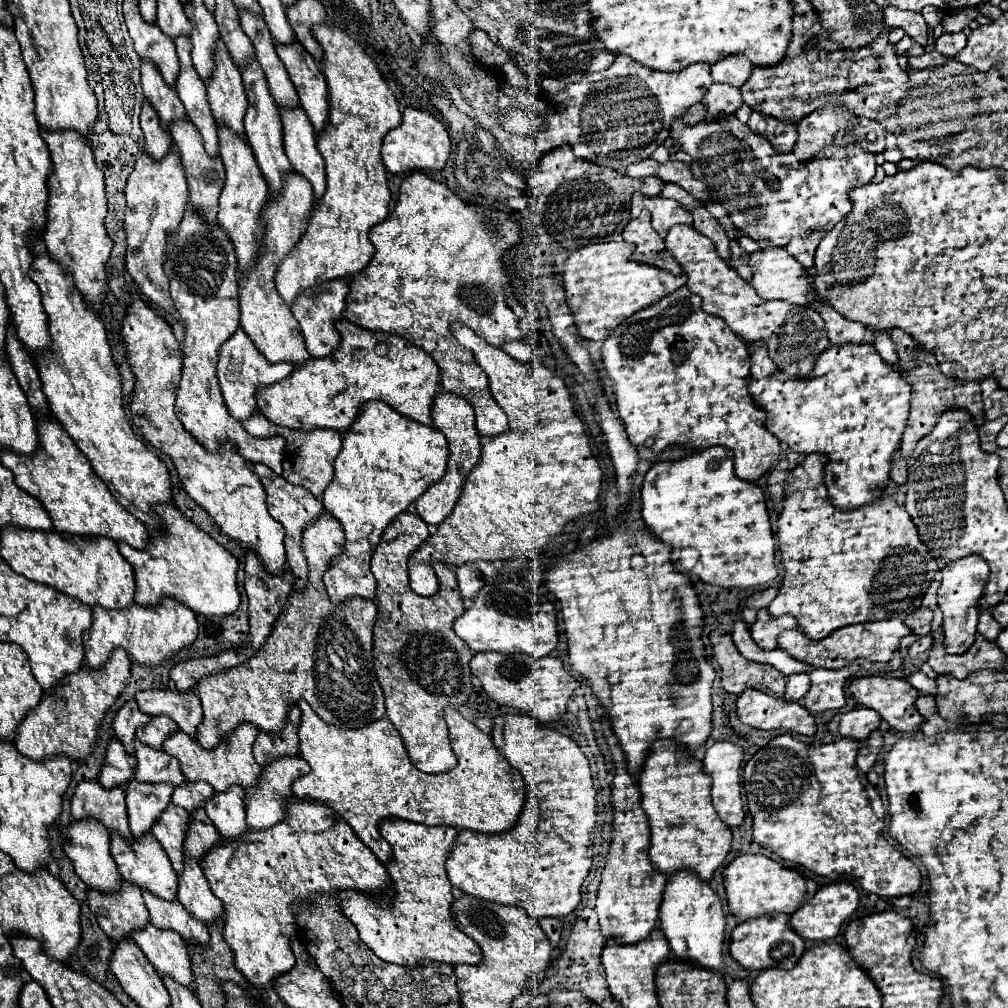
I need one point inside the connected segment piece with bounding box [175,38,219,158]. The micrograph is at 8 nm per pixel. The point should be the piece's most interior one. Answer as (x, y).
(191, 90)

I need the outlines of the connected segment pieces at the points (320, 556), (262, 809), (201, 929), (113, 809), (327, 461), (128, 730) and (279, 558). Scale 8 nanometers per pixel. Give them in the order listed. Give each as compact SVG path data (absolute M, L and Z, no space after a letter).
M323 512L319 520L303 532L303 552L309 564L309 582L305 592L293 592L289 596L289 606L275 622L273 634L249 662L223 674L207 676L197 684L197 692L203 704L203 724L197 732L197 742L205 750L217 748L221 738L231 736L231 732L243 722L249 722L263 732L279 734L287 722L289 708L301 698L313 706L321 720L337 728L363 728L365 724L385 718L385 698L373 670L373 626L377 620L377 606L371 600L349 600L345 608L337 608L331 604L323 584L323 566L329 566L331 560L341 556L343 548L345 534L341 524Z
M301 756L281 758L273 764L269 764L267 768L263 768L261 784L257 788L253 788L253 792L247 792L247 796L245 796L245 800L247 800L247 804L245 804L247 806L247 824L251 830L265 830L265 828L271 828L287 818L287 802L293 798L291 784L293 784L293 780L309 774L309 768L311 766Z
M143 892L143 900L149 908L153 926L177 932L187 944L209 944L207 926L203 926L199 920L193 920L193 916L189 916L179 902L165 904L165 900L157 900L157 896L149 896L149 892Z
M81 782L71 800L71 814L75 820L97 820L107 830L121 834L127 842L133 842L127 820L127 804L123 788L113 788L113 792L101 788L99 782Z
M261 412L253 414L249 420L243 422L245 430L253 436L283 436L287 440L287 448L285 448L285 456L283 456L283 478L295 486L303 486L305 490L309 490L315 498L321 498L325 488L331 484L333 478L333 462L341 452L341 434L337 430L311 430L311 432L301 432L301 430L291 430L291 428L283 428L283 426L275 426L271 424Z
M129 700L129 702L119 710L119 714L117 714L115 722L113 722L113 730L115 730L119 742L125 746L125 750L127 750L129 754L135 752L135 746L133 746L133 742L135 742L135 730L137 730L139 726L147 726L149 720L151 720L151 716L143 714L143 712L137 708L137 702L135 702L135 700Z
M135 296L133 304L127 308L125 328L121 334L127 344L129 366L137 378L131 402L133 424L139 426L143 438L151 446L157 446L173 458L185 492L217 522L223 534L241 542L245 550L255 552L269 574L285 574L287 556L283 546L283 526L269 516L263 484L255 476L251 464L241 460L237 452L205 452L175 414L175 382L181 380L183 360L171 326L151 306Z

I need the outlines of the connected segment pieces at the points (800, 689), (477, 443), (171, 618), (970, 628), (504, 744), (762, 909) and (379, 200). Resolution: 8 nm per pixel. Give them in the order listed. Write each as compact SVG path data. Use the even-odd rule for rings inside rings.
M791 674L787 676L787 688L785 688L785 700L789 702L797 702L801 700L807 692L809 692L809 674Z
M441 390L439 396L435 396L431 414L433 414L435 428L439 428L449 442L449 466L447 466L445 476L437 484L429 486L429 490L415 502L415 510L427 524L439 526L453 512L453 508L455 508L455 504L463 492L463 484L465 484L469 472L481 460L481 438L479 438L479 432L475 428L473 408L467 404L467 400L453 396L451 392Z
M165 600L161 606L163 608L137 608L137 604L133 604L123 612L93 608L93 626L83 632L83 648L89 668L99 670L117 648L123 648L131 660L149 668L161 666L183 648L189 648L197 640L197 618L189 608L173 604L173 600Z
M969 554L947 564L941 570L941 588L939 588L939 608L943 612L943 630L945 630L945 646L949 654L965 652L977 634L977 618L979 618L979 600L983 596L985 584L989 580L989 566L977 554Z
M503 714L503 716L497 716L495 718L495 726L493 726L493 744L495 748L507 758L507 762L517 768L521 772L521 776L525 778L527 782L527 802L525 802L525 808L515 824L515 828L511 828L509 832L505 834L479 834L479 832L471 832L471 830L461 830L459 836L457 836L457 844L453 848L453 852L449 854L447 858L447 876L449 876L449 882L463 890L465 894L469 896L475 896L475 898L481 898L481 900L489 900L489 902L497 902L497 904L505 904L505 906L517 906L517 908L523 908L533 920L539 920L539 918L559 918L563 920L565 916L569 916L581 902L581 886L583 886L583 880L587 878L589 874L589 868L591 868L591 862L593 862L593 856L591 856L591 850L593 850L593 838L599 830L599 824L597 824L597 790L593 786L593 778L591 778L591 768L589 768L589 760L587 756L581 752L581 748L577 746L575 740L571 740L569 736L563 736L543 724L539 724L537 720L533 720L533 716L529 714Z
M743 854L737 856L725 870L723 870L723 884L727 892L729 912L741 920L759 918L765 914L793 914L801 908L811 894L815 892L815 884L805 880L799 872L781 866L779 862L761 856L761 854Z
M319 24L313 28L313 36L321 44L325 52L325 60L321 62L321 72L325 74L329 86L329 122L321 136L317 138L319 152L325 160L327 170L327 190L323 198L315 204L309 220L309 228L299 240L299 244L289 252L289 256L281 262L275 274L275 286L287 306L293 306L297 296L313 288L317 284L335 280L335 278L349 278L365 268L375 254L375 246L369 240L371 226L383 222L389 216L389 200L391 192L387 186L387 172L381 160L381 142L385 134L401 124L401 112L395 96L391 94L387 82L381 78L375 62L363 52L363 48L351 40L343 30L329 28Z

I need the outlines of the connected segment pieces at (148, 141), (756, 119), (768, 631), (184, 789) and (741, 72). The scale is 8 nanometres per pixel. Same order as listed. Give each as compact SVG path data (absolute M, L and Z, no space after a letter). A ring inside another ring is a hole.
M149 102L143 104L141 110L141 130L145 134L145 152L151 160L159 162L167 156L169 148L169 136L165 136L165 132L161 132L161 124L157 124L157 114L153 112L153 108L149 108Z
M757 110L751 112L751 118L749 118L747 126L753 132L765 136L781 152L789 152L793 148L795 140L797 140L797 130L793 128L793 122L777 120L773 116L767 116L767 114L757 112Z
M765 608L757 612L757 620L751 626L751 638L763 648L763 650L773 650L777 646L777 636L783 630L793 630L797 628L797 622L793 620L793 616L781 616L781 618L773 618Z
M185 782L181 788L173 792L173 804L185 808L189 814L203 808L205 800L211 800L215 790L207 782Z
M745 54L723 56L723 58L717 60L715 64L711 64L713 82L725 82L725 84L741 86L741 84L745 84L745 80L749 78L751 68L753 68L753 64L747 60Z

